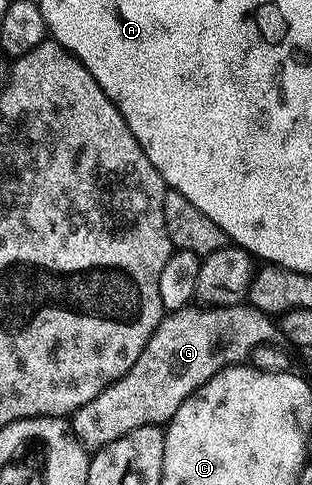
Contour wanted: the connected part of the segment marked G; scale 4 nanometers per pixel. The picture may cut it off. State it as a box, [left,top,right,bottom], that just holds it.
[72,304,284,452]

